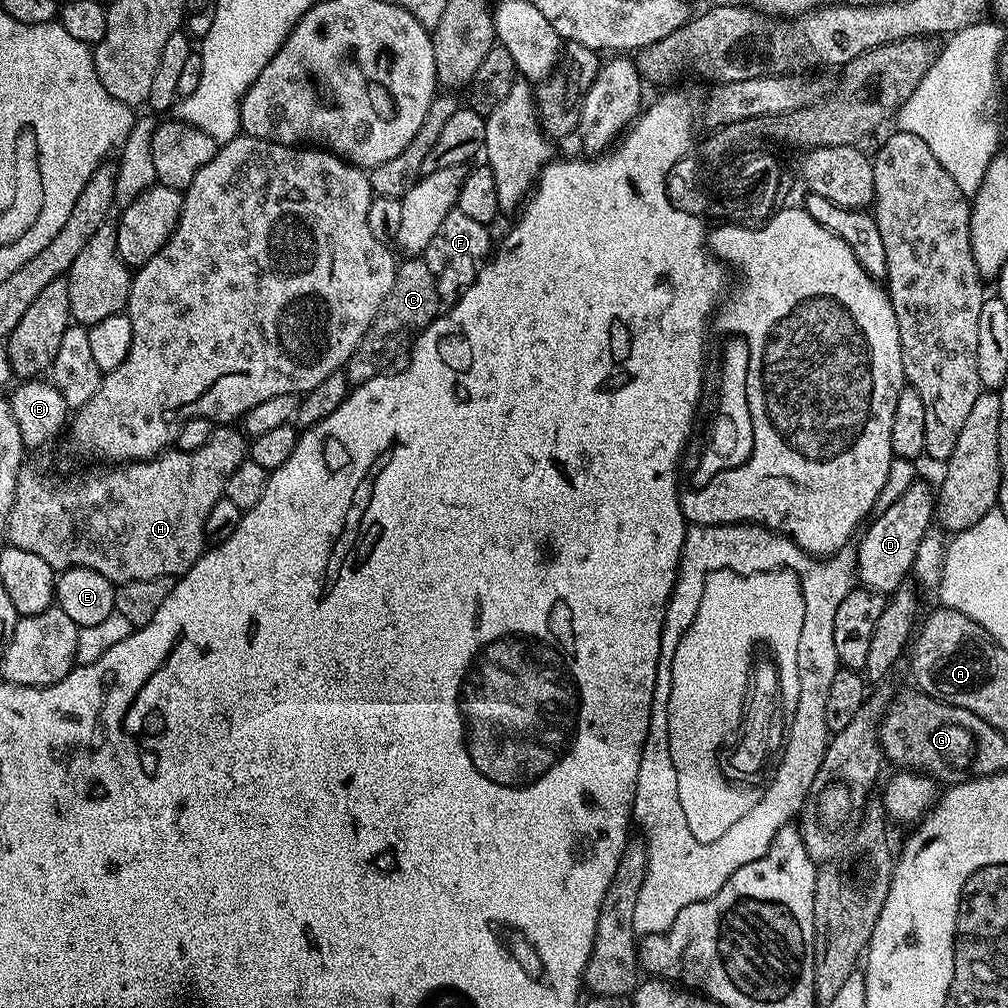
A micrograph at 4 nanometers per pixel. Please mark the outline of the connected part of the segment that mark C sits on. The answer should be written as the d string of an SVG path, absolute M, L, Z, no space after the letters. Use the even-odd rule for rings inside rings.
M423 258L401 259L397 263L394 286L390 286L386 302L378 310L374 322L370 322L366 334L362 334L362 342L358 342L354 354L348 360L346 371L349 385L365 384L367 380L387 373L393 367L392 359L403 350L404 343L406 348L409 341L423 332L424 327L436 319L441 311L442 301L438 286L434 286L434 274L430 274L430 266L426 266Z

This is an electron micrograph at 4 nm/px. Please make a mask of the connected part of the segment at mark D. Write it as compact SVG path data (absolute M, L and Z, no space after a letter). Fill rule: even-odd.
M912 484L880 517L877 515L863 529L864 537L863 532L859 537L860 548L855 551L856 572L863 587L881 594L891 594L907 581L904 579L909 579L918 546L928 529L933 527L935 510L933 485L931 488L928 484Z

